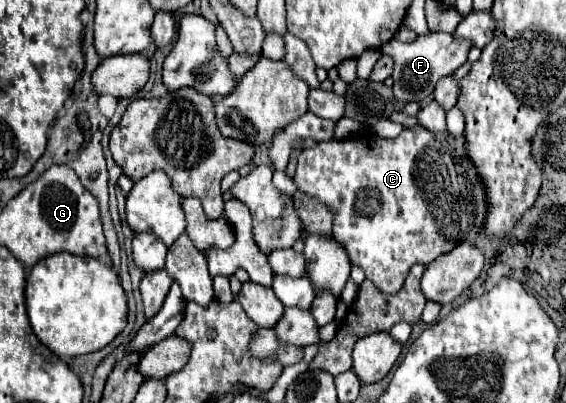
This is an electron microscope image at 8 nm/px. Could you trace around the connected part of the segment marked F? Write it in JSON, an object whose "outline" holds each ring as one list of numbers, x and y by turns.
{"outline":[[427,33,427,35,419,35,417,41,413,43,399,43,395,39,391,39,389,43,383,45,383,53,391,55,395,61,395,69,393,69,393,95,397,101,403,103,411,103,411,101,423,101,431,95,431,89,435,87,435,83,441,77,451,75,457,67,461,67,467,61,467,53,469,53,471,45,467,45,467,41,455,41,455,37,451,37,451,33]]}

